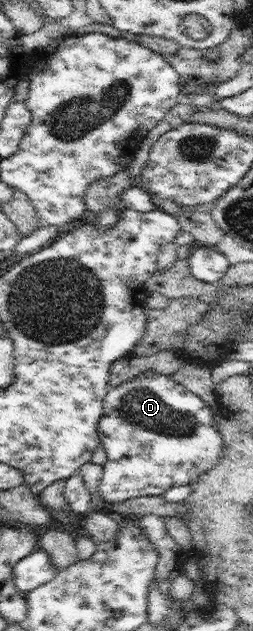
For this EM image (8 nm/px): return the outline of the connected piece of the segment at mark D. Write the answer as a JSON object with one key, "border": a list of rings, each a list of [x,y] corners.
{"border":[[[150,370],[119,386],[110,387],[105,395],[104,415],[97,428],[100,445],[108,456],[103,462],[102,481],[96,492],[100,505],[133,497],[161,496],[171,487],[189,485],[207,472],[222,457],[223,440],[214,420],[213,409],[170,375]]]}

